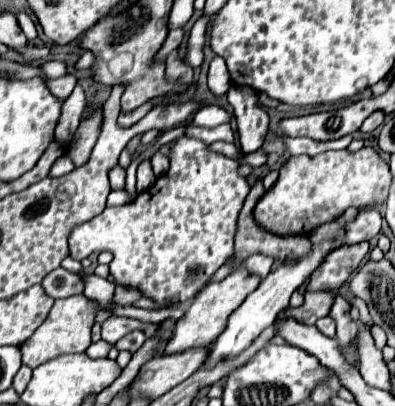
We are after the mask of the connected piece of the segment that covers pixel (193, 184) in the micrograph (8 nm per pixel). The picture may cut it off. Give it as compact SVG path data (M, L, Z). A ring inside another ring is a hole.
M179 137L173 147L171 147L171 167L165 175L157 177L157 181L145 189L143 193L137 195L137 199L133 203L127 203L127 205L121 205L121 207L105 207L105 211L93 219L89 219L87 223L83 225L77 225L71 235L69 235L69 249L71 249L71 257L81 261L85 259L87 255L91 255L93 251L109 251L113 253L113 261L109 263L111 267L111 275L115 279L115 283L121 283L121 285L129 285L129 287L135 287L135 289L141 289L143 295L159 301L159 303L171 303L171 301L187 301L187 299L193 299L201 289L203 285L209 281L209 277L233 255L233 235L235 235L235 225L237 225L237 213L249 193L249 183L245 177L241 177L237 173L237 163L221 153L213 153L213 151L207 151L207 145L199 139L193 139L193 137Z

